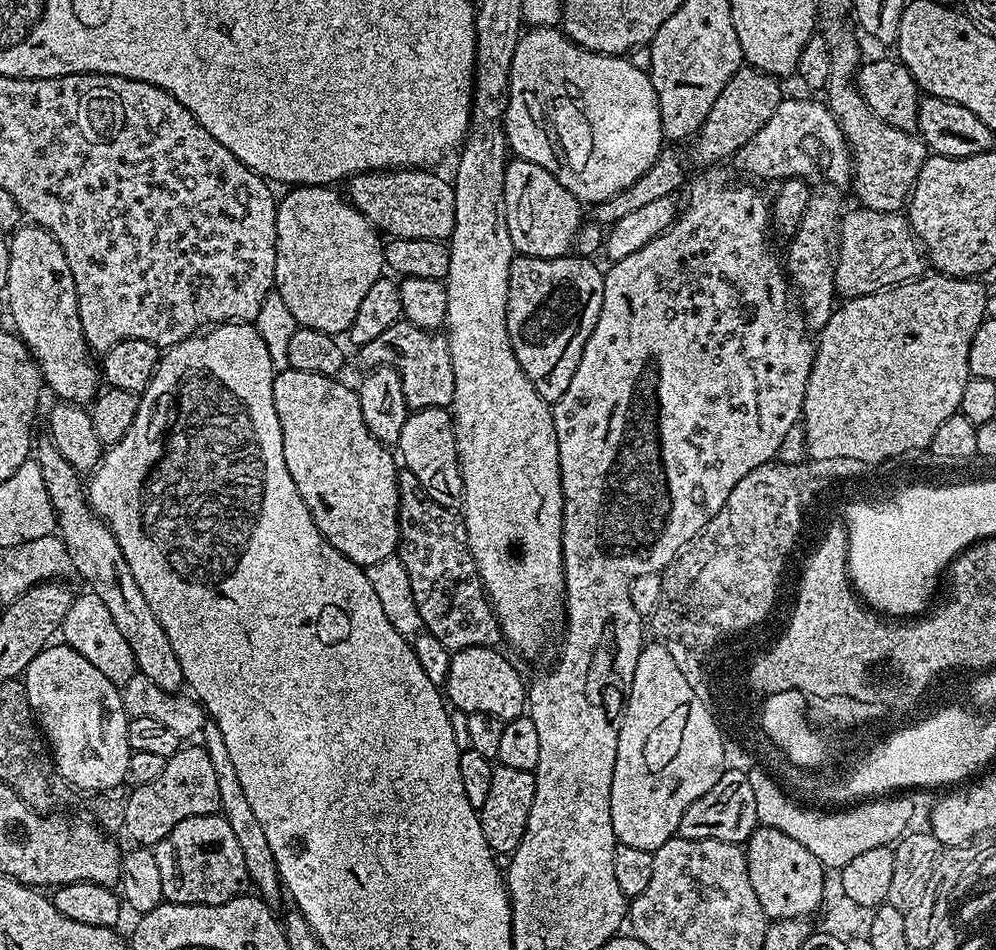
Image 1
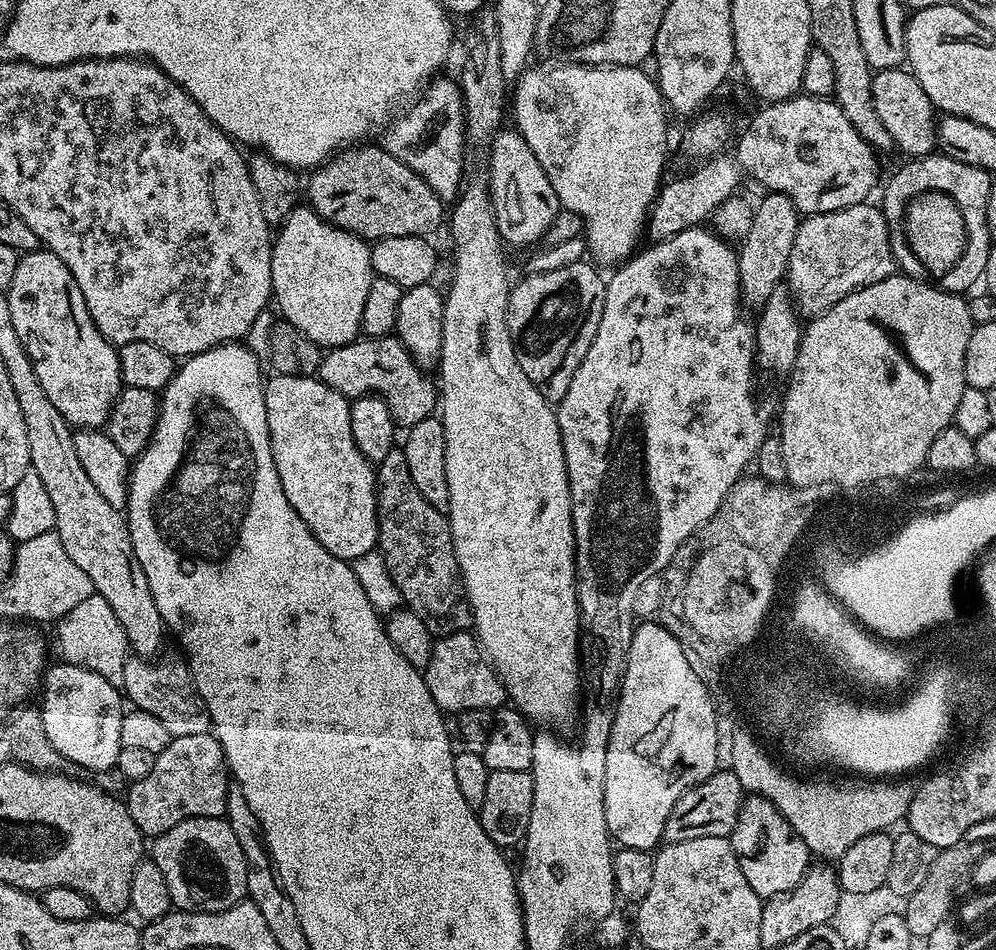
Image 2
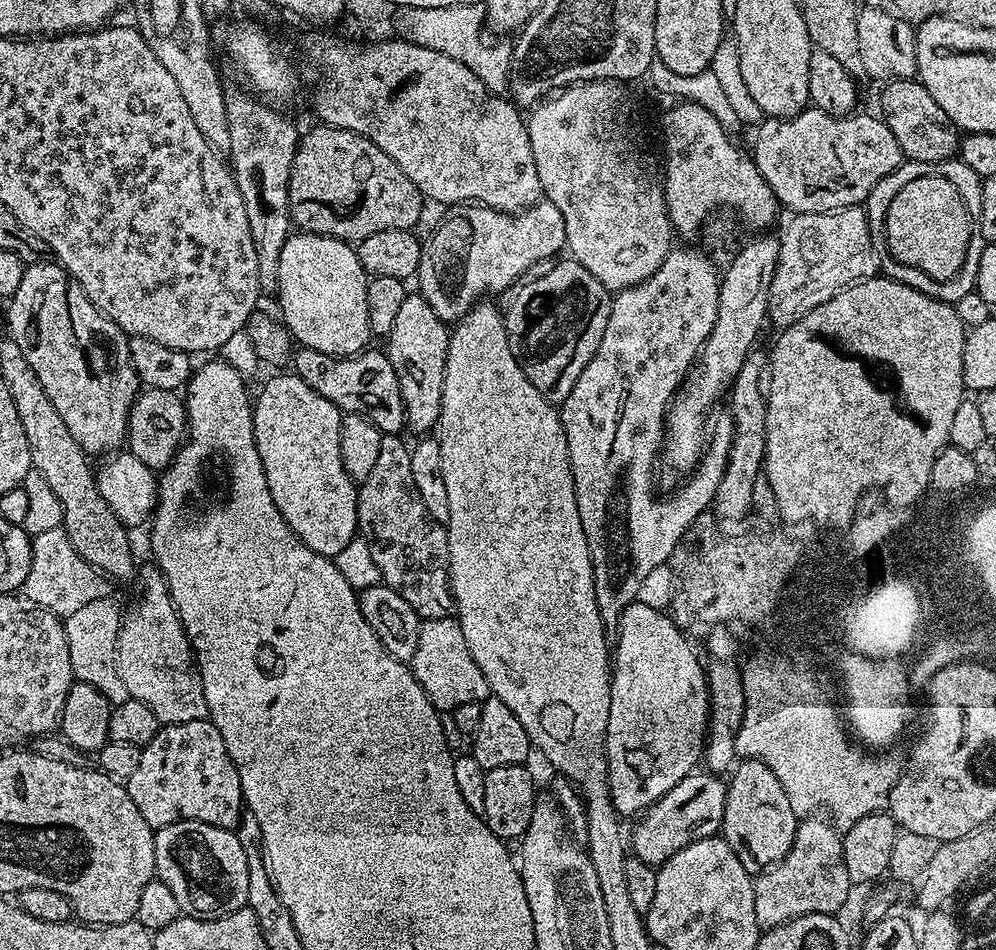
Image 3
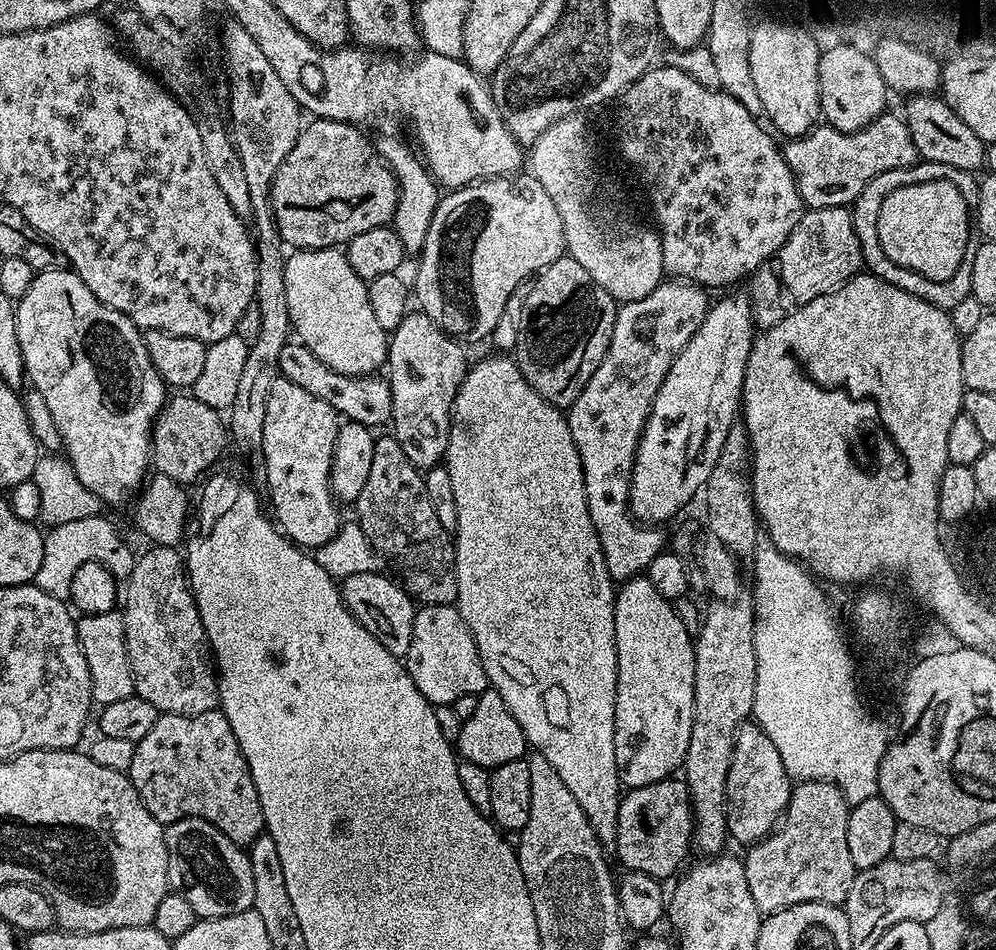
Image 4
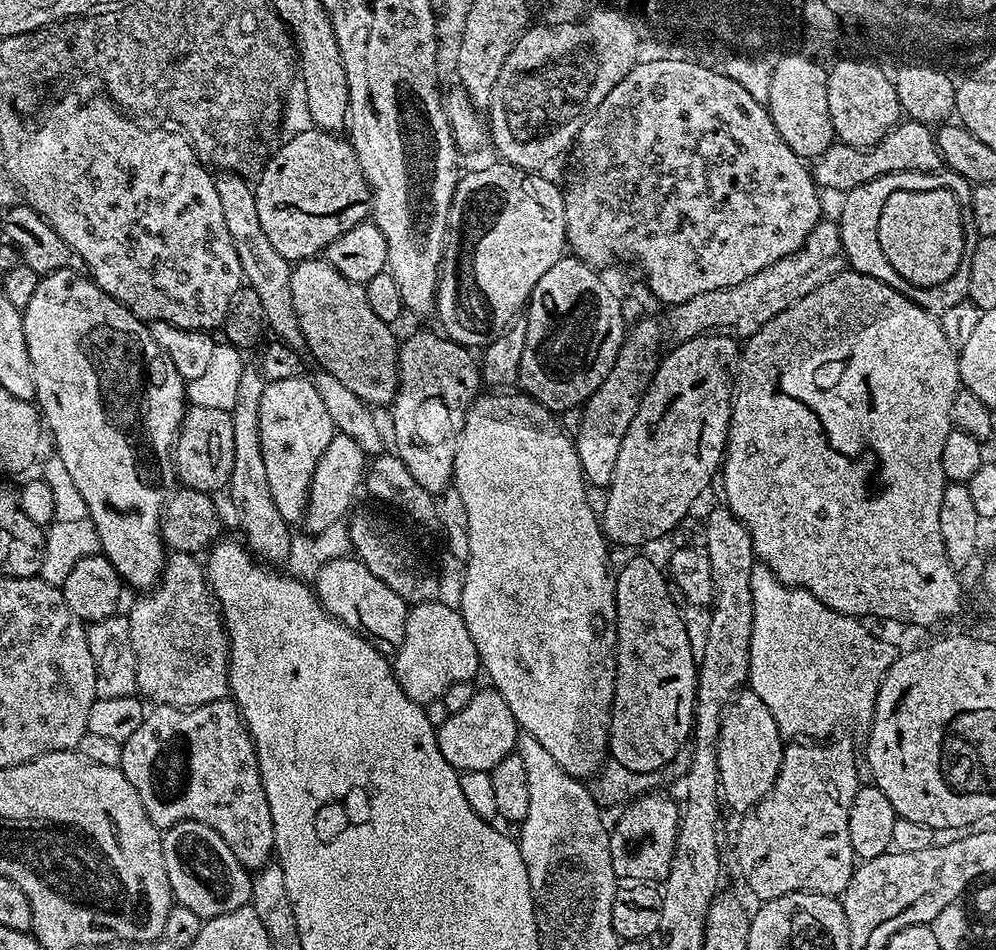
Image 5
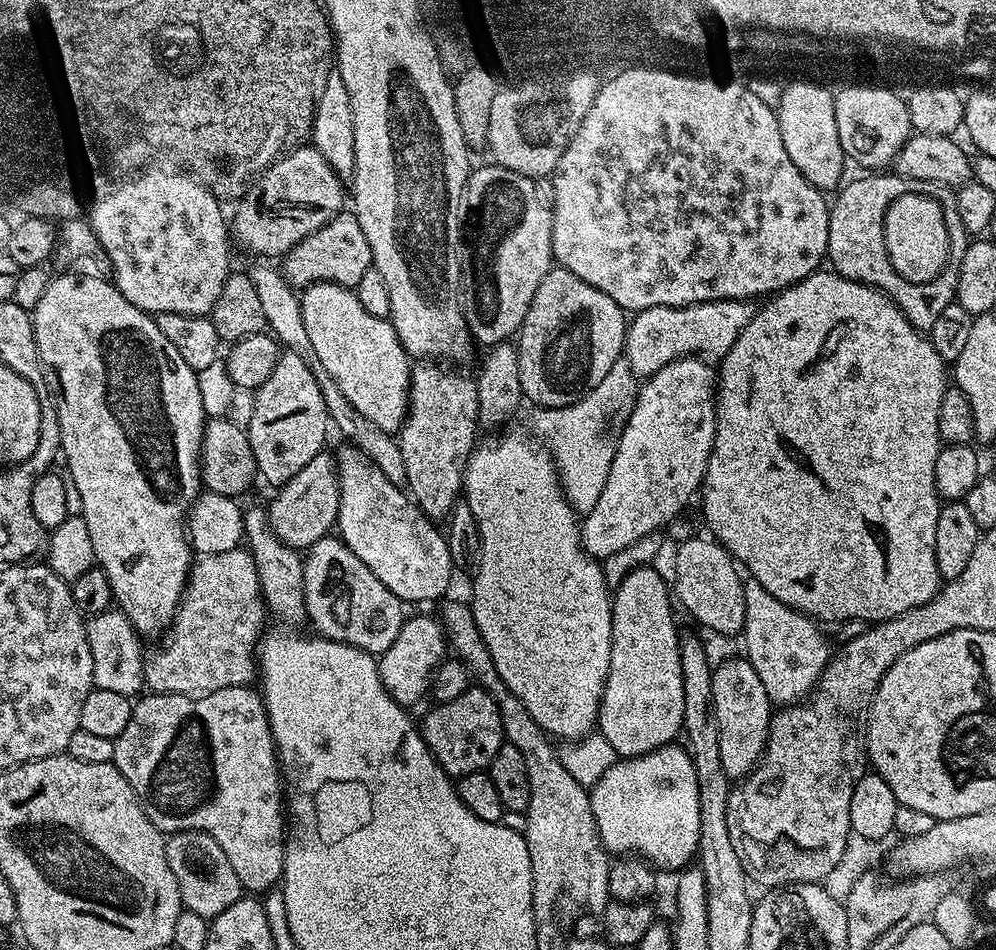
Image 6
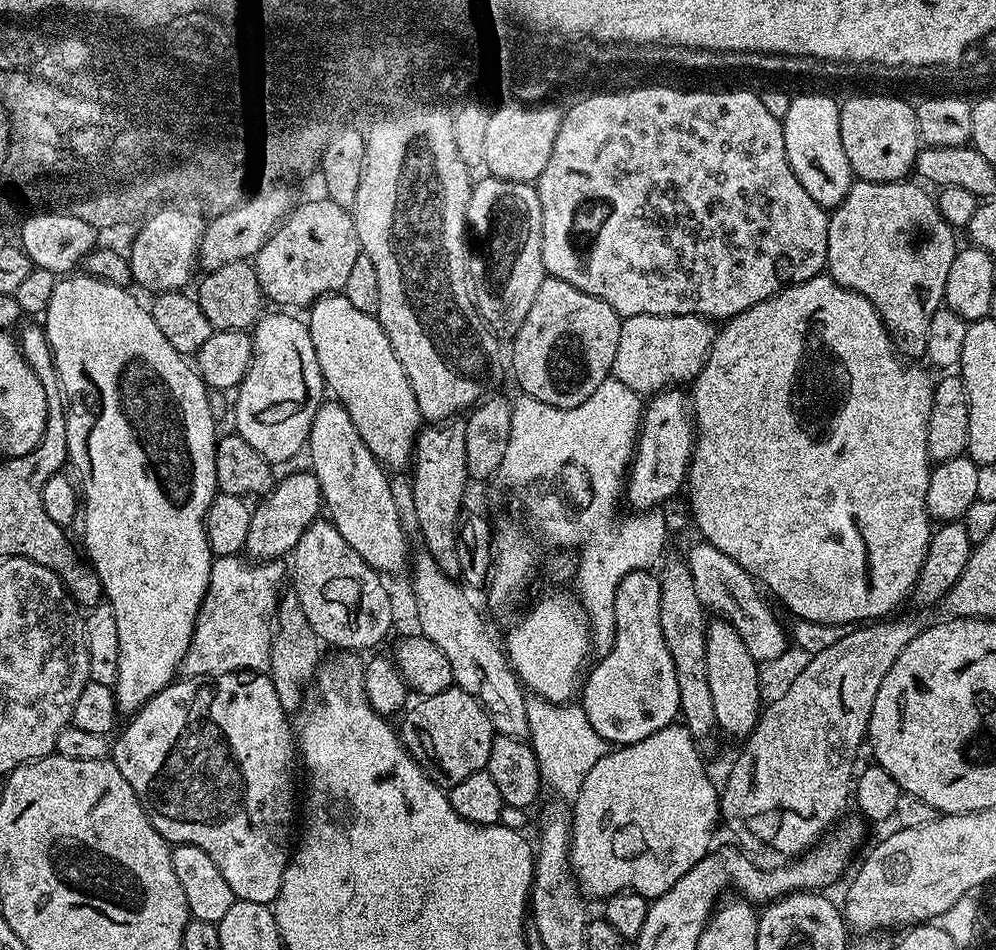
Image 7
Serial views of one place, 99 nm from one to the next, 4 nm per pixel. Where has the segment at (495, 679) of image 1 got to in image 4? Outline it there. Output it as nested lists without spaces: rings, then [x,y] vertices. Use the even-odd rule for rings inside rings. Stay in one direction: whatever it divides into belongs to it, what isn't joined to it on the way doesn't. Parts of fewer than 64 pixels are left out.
[[[425,604],[417,607],[406,667],[414,686],[418,686],[420,693],[433,706],[450,706],[466,694],[479,696],[489,687],[470,626],[466,626],[455,604]]]

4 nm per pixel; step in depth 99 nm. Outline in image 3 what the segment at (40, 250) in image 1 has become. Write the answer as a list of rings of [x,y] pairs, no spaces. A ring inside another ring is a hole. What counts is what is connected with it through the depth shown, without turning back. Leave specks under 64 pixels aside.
[[[44,263],[25,267],[18,290],[7,301],[10,339],[30,362],[80,451],[89,457],[115,453],[125,443],[128,410],[142,388],[128,360],[128,336],[90,303],[59,263]]]

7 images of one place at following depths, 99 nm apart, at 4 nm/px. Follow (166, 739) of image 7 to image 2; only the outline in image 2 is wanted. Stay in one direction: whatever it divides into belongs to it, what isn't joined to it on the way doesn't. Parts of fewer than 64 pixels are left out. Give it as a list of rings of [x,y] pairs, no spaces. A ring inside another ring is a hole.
[[[211,731],[174,736],[156,756],[154,770],[146,778],[131,781],[126,795],[130,818],[145,838],[161,836],[170,826],[199,816],[223,817],[228,810],[230,773],[224,751]]]

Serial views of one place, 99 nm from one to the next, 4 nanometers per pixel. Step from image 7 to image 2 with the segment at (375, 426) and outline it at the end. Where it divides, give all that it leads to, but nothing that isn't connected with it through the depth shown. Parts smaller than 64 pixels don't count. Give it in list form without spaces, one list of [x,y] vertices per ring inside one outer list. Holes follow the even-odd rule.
[[[298,206],[279,225],[272,245],[272,295],[280,307],[279,315],[288,320],[303,336],[308,336],[321,349],[350,344],[361,335],[362,310],[366,306],[366,293],[374,279],[372,250],[363,236],[356,236],[327,224],[311,207]]]

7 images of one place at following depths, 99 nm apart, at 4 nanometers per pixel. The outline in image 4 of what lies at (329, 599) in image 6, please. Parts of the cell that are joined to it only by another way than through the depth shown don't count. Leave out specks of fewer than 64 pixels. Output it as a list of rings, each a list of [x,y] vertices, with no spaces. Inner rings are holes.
[[[380,572],[350,574],[339,585],[340,597],[352,617],[366,626],[366,630],[370,630],[370,634],[390,650],[390,654],[404,658],[408,655],[410,638],[414,634],[417,605],[391,575],[384,575]]]

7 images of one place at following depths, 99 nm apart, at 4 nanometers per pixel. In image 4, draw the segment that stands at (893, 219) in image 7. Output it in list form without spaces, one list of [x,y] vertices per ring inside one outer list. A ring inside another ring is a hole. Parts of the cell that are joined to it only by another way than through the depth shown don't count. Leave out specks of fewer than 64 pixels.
[[[920,160],[908,168],[899,168],[890,170],[886,174],[878,174],[865,188],[859,192],[856,199],[850,205],[852,221],[854,222],[854,234],[858,234],[858,242],[862,246],[862,258],[864,259],[863,267],[871,275],[876,276],[879,280],[890,282],[890,286],[898,286],[898,290],[906,290],[911,296],[922,298],[939,308],[950,310],[972,294],[970,286],[972,267],[974,267],[974,254],[978,254],[978,243],[972,242],[962,257],[962,262],[958,265],[958,270],[950,275],[946,281],[930,281],[924,278],[922,274],[912,273],[910,269],[904,269],[900,265],[888,260],[883,253],[882,245],[878,238],[878,212],[882,207],[882,202],[891,191],[898,190],[907,184],[930,182],[934,179],[946,179],[958,188],[962,198],[969,202],[974,202],[978,198],[980,189],[980,180],[975,175],[966,170],[958,170],[958,166],[946,166],[942,162],[930,162],[929,160]]]

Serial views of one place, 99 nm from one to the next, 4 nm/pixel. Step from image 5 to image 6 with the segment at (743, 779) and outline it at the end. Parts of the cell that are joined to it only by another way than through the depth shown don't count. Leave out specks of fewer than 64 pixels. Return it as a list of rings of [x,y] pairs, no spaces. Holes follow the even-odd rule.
[[[746,658],[740,660],[724,660],[712,670],[714,686],[714,714],[718,718],[718,750],[721,750],[722,770],[726,770],[729,781],[739,782],[749,776],[752,769],[760,763],[764,748],[768,745],[768,731],[772,725],[774,705],[766,694],[766,686],[762,686],[762,678],[758,678],[758,670]]]

